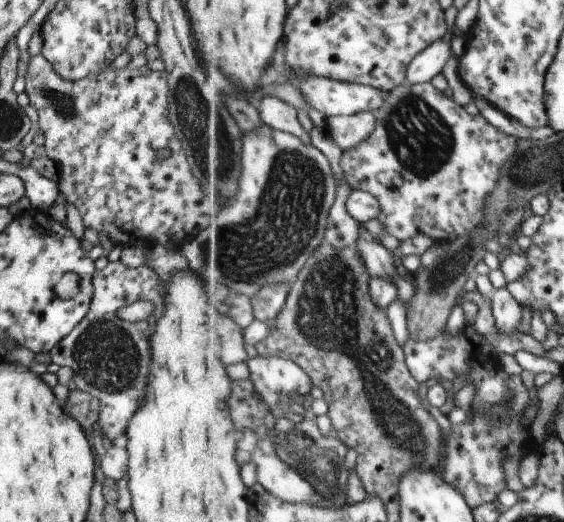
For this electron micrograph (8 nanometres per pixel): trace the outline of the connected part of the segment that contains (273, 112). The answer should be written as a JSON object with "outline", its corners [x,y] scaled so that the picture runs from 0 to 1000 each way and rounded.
{"outline":[[[470,184],[459,199],[459,213],[468,234],[525,261],[530,261],[541,274],[551,268],[551,251],[535,241],[528,230],[528,211],[507,199],[504,192],[486,184]]]}

